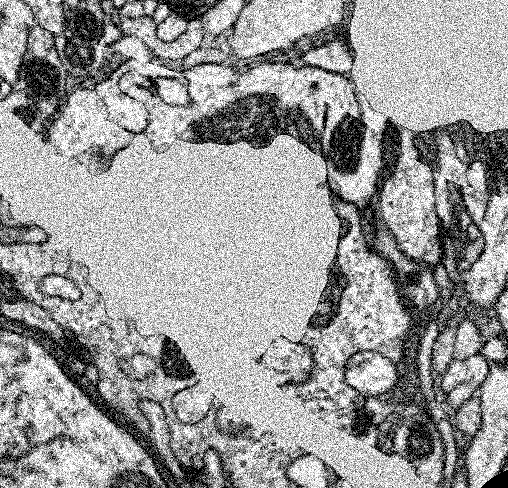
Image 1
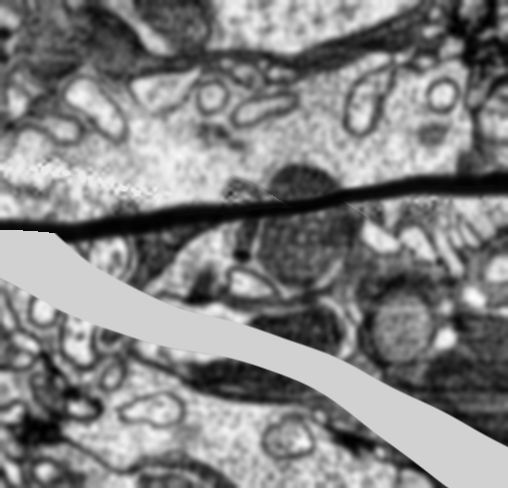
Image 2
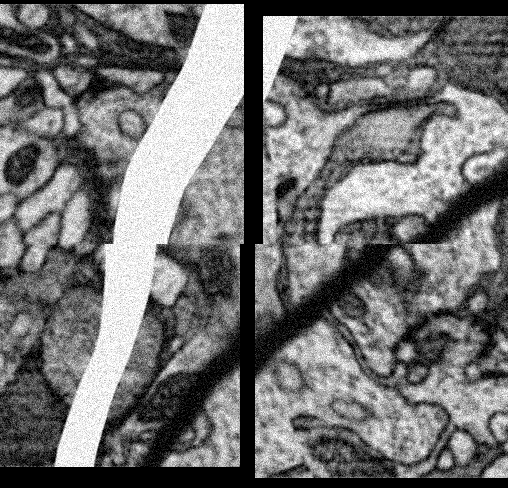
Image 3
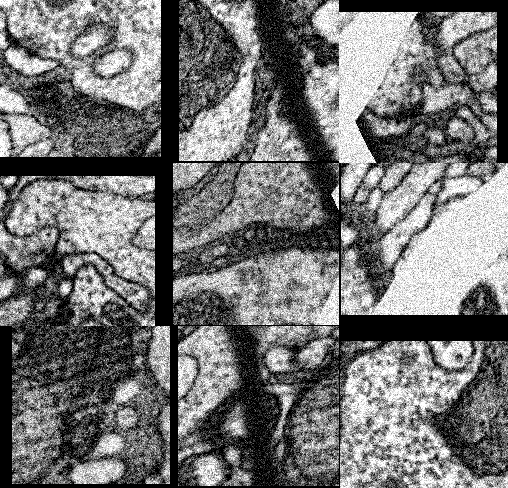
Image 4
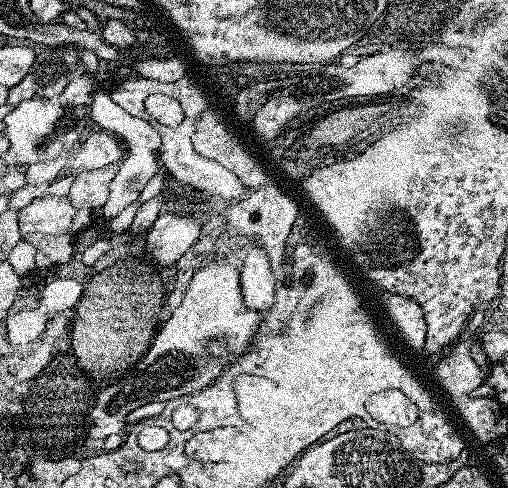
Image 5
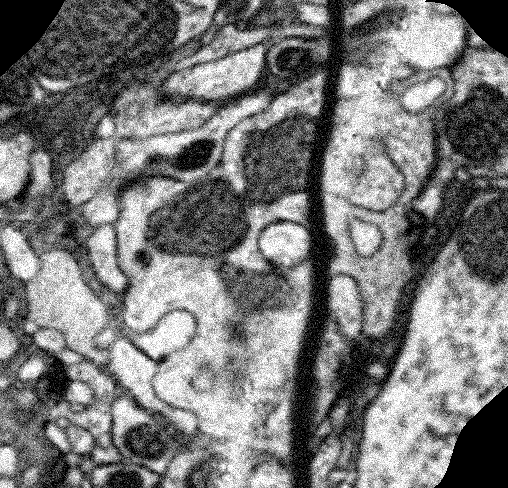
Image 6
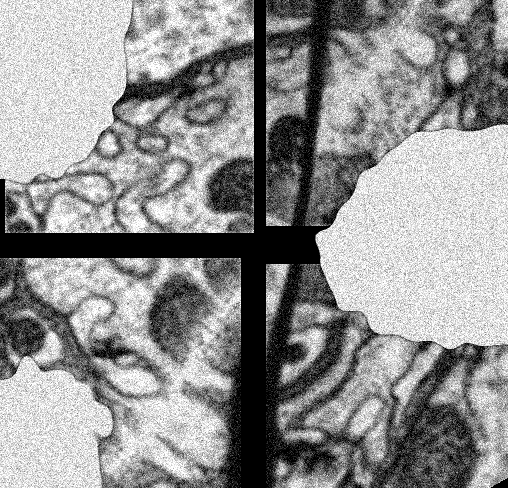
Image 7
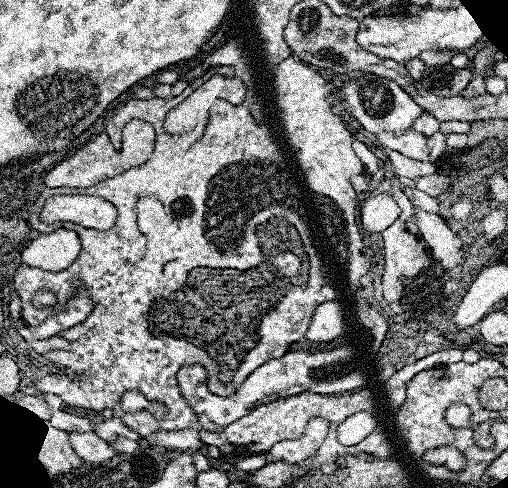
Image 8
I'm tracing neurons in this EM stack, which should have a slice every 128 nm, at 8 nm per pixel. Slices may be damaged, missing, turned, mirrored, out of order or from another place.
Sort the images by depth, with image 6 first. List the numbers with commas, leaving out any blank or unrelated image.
6, 1, 7, 8, 2, 4, 3, 5

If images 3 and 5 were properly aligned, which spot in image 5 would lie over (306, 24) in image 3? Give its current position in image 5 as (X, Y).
(225, 36)

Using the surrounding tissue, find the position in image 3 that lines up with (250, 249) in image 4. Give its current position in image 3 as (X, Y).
(335, 75)

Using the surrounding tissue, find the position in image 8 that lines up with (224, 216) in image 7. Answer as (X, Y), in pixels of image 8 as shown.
(266, 196)

